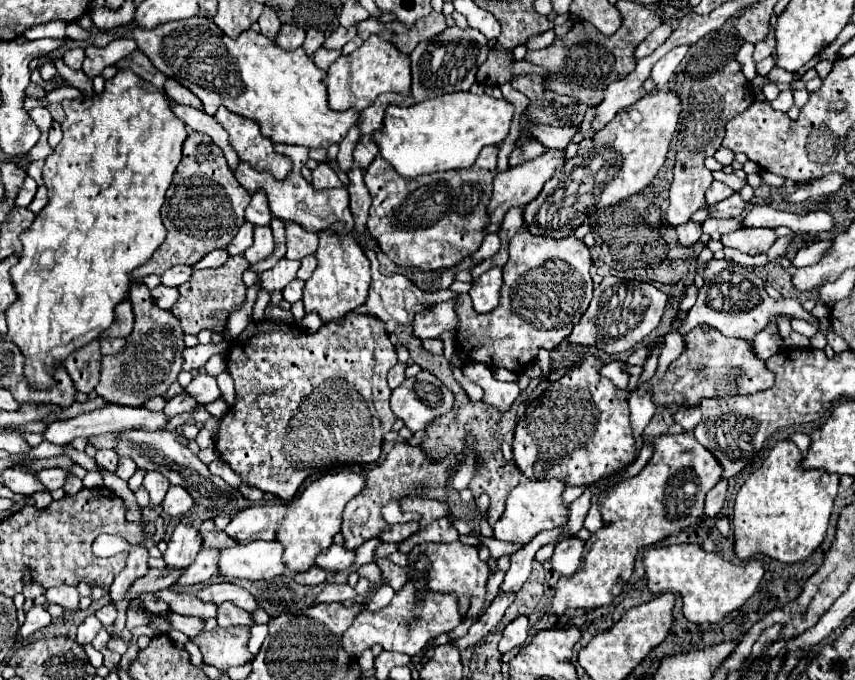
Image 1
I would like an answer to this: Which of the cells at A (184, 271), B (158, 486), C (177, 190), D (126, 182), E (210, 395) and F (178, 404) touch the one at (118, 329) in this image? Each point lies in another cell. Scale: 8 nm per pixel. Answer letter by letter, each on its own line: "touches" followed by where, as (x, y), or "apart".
A: apart
B: apart
C: apart
D: touches (114, 316)
E: apart
F: apart

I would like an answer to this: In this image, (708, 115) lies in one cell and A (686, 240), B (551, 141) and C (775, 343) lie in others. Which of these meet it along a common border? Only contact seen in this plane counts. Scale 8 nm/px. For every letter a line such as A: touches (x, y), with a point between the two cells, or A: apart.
A: touches (681, 224)
B: apart
C: apart

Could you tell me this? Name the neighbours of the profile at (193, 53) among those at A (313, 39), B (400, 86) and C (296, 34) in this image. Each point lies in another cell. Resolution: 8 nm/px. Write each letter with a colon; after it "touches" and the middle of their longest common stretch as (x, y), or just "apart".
A: touches (306, 51)
B: touches (327, 99)
C: touches (283, 48)

